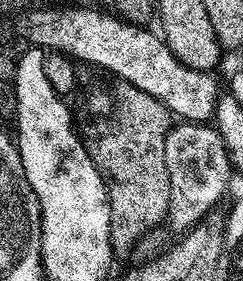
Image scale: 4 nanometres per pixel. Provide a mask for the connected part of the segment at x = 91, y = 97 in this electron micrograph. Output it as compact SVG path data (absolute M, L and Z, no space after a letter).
M100 77L104 79L92 79L84 87L84 96L80 99L80 111L84 114L84 120L79 120L78 135L84 144L84 150L88 152L88 156L92 159L93 167L97 167L100 171L100 177L103 186L108 192L108 210L110 212L110 247L113 252L116 251L120 255L128 255L136 247L136 242L143 237L147 231L152 230L163 224L168 217L168 206L174 200L173 176L170 174L169 157L166 153L167 137L169 130L173 126L174 119L170 114L168 107L162 101L154 97L142 93L142 89L138 89L134 85L130 85L125 79L117 79L115 77Z

